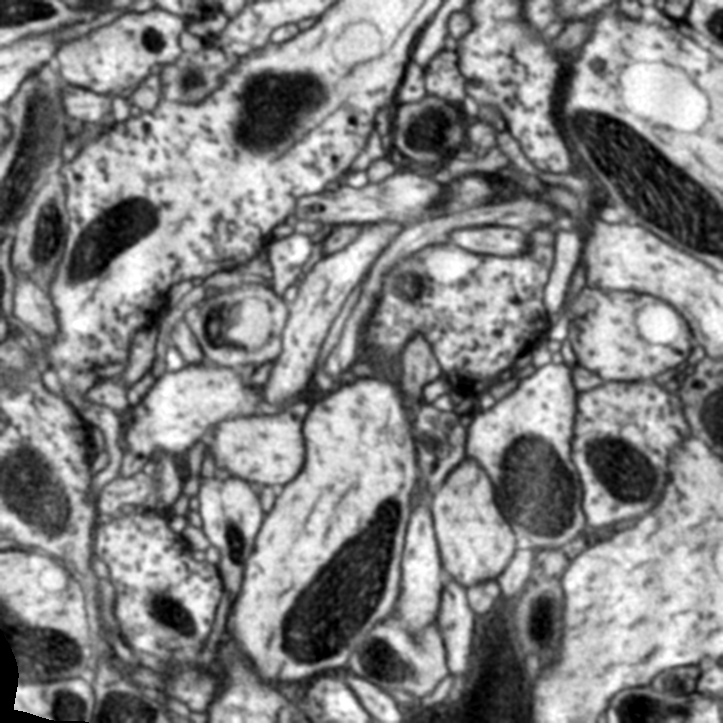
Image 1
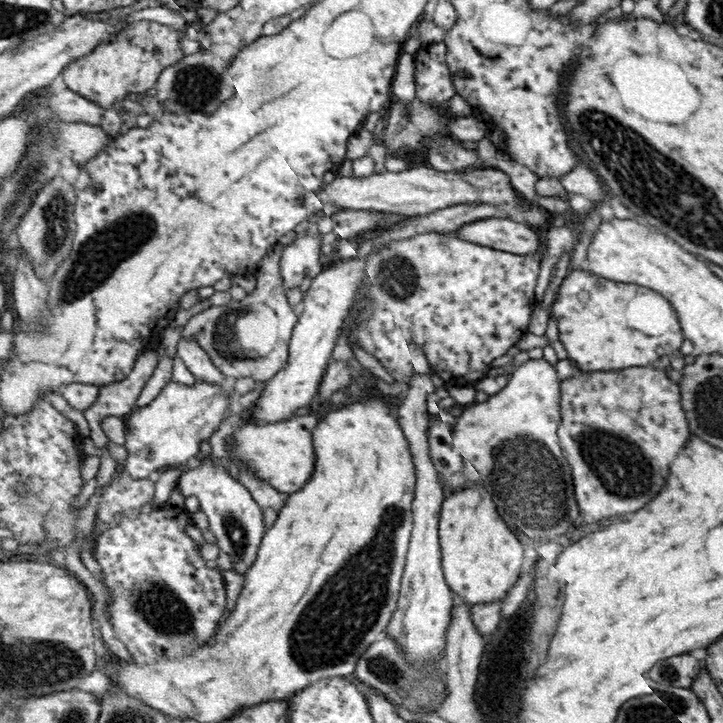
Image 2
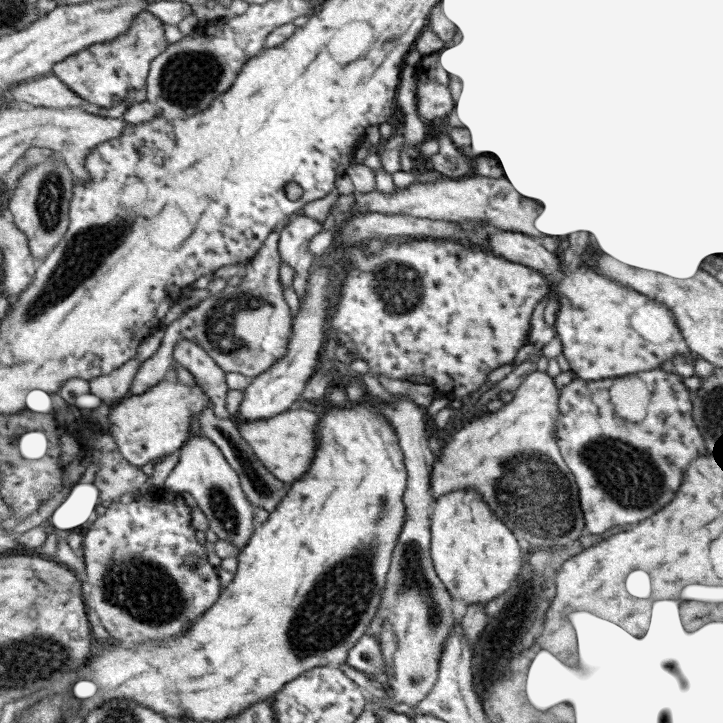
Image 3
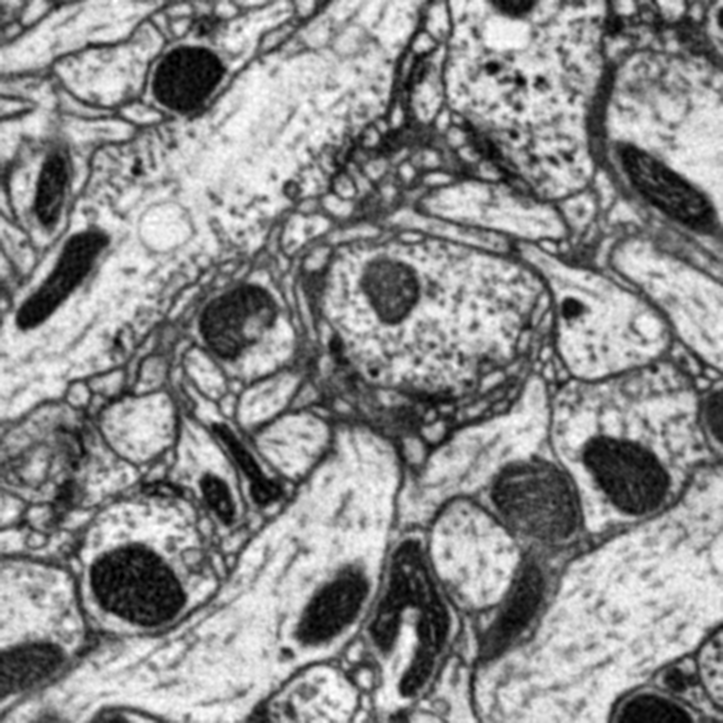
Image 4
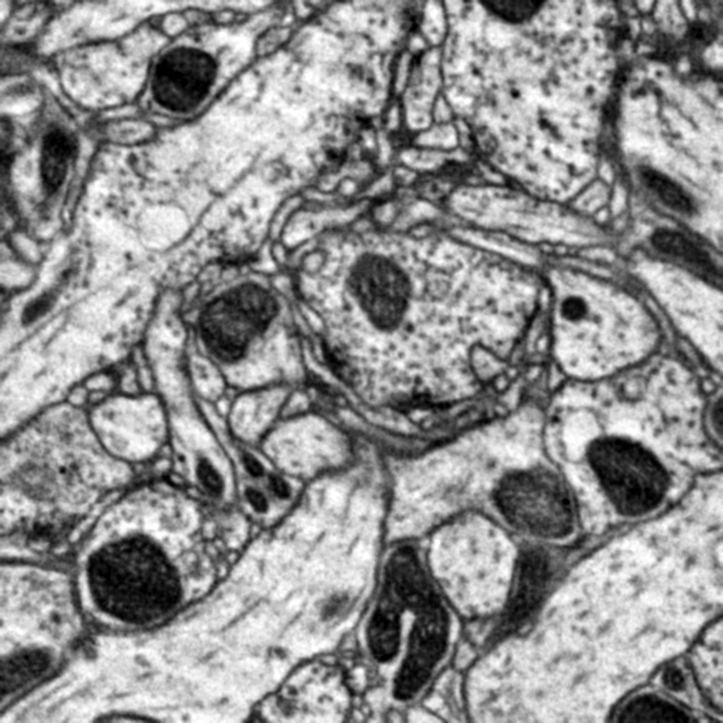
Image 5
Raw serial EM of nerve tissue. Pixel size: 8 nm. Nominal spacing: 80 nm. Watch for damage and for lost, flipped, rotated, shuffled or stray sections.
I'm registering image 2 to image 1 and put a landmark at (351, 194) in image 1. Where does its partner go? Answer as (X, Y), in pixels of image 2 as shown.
(345, 185)

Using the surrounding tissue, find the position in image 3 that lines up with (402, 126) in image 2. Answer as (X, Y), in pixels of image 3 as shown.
(408, 135)

